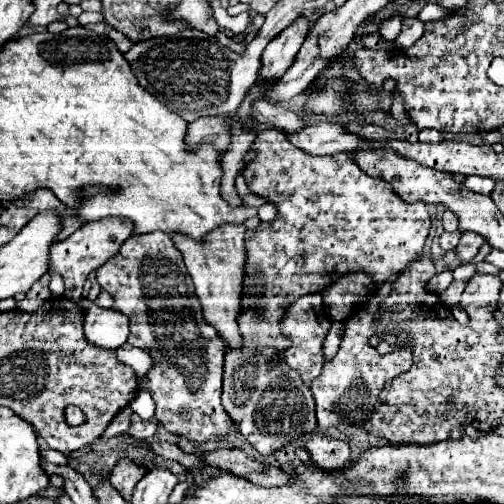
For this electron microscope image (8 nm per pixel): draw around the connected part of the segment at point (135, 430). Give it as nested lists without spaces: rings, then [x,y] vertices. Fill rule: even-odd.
[[[131,414],[131,426],[129,426],[129,434],[133,438],[139,438],[139,440],[147,440],[155,434],[155,428],[157,424],[151,422],[151,420],[141,420],[137,414]]]

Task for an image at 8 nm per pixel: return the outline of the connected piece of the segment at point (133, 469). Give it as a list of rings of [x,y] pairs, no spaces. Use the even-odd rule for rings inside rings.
[[[123,458],[117,462],[117,466],[113,468],[111,476],[109,476],[109,482],[113,484],[113,488],[117,488],[117,492],[127,500],[131,502],[133,498],[133,490],[137,486],[137,482],[147,474],[147,468],[135,464],[133,460],[129,458]]]

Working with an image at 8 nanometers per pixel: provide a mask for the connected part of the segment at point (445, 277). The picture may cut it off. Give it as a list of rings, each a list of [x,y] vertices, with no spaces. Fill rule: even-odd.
[[[443,270],[441,274],[435,274],[435,276],[429,280],[427,288],[429,288],[429,292],[433,292],[433,294],[441,294],[451,282],[453,282],[451,270]]]

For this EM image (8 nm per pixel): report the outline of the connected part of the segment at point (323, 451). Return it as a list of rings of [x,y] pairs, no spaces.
[[[311,436],[305,444],[313,462],[319,468],[331,466],[345,466],[349,462],[349,446],[343,440],[335,440],[329,436]]]

